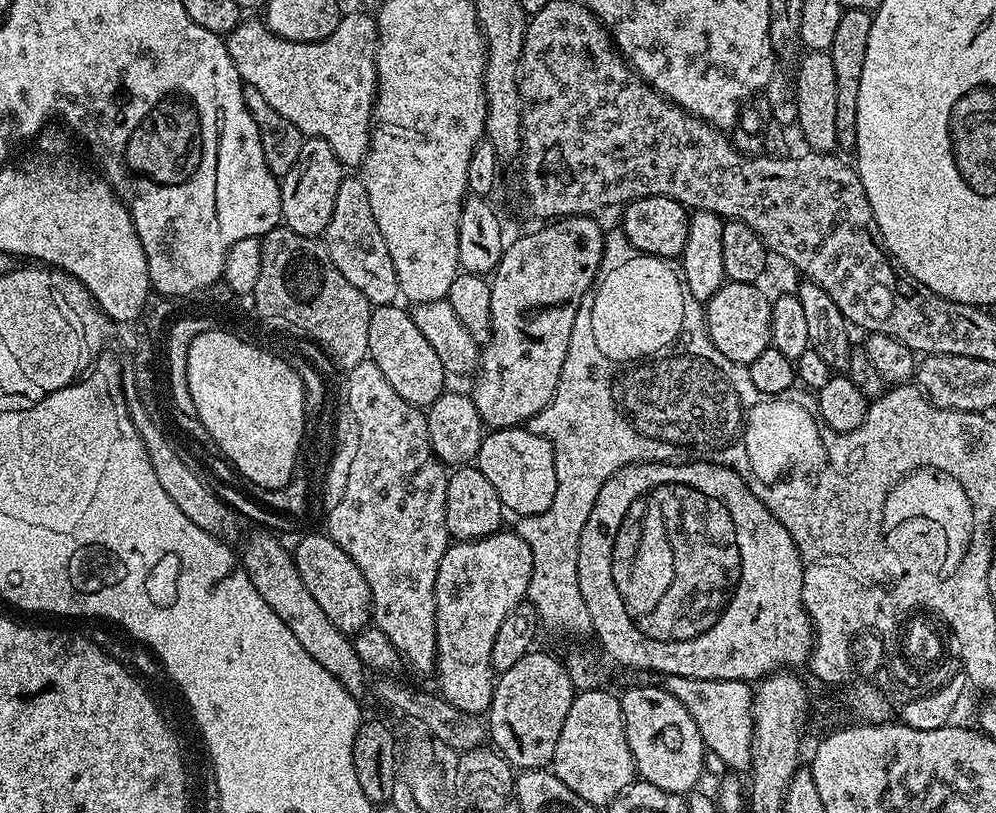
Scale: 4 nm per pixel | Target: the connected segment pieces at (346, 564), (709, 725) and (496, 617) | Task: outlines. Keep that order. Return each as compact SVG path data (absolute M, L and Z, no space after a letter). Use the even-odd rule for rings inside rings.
M327 534L304 536L294 547L294 559L302 582L306 582L306 590L314 594L314 602L322 606L326 618L330 618L330 622L334 622L338 630L355 634L369 627L372 618L370 586L366 586L362 570L358 570L350 554L342 550L342 546L335 544Z
M663 674L658 680L659 687L665 688L694 718L694 726L698 726L698 734L702 734L702 742L709 753L712 752L725 764L728 770L736 774L744 774L752 766L752 693L753 685L747 680L703 680L702 678L686 678L682 674Z
M501 530L481 540L449 543L436 579L436 670L439 695L458 710L487 713L494 673L490 650L498 626L528 595L534 566L530 546L515 530Z

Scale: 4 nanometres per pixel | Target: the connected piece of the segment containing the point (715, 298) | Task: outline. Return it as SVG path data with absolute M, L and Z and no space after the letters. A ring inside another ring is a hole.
M726 282L722 287L706 301L704 310L704 321L708 323L708 333L730 358L730 362L738 362L747 366L762 354L762 350L770 347L772 339L770 338L770 318L772 317L772 306L766 298L759 293L755 284L733 284Z

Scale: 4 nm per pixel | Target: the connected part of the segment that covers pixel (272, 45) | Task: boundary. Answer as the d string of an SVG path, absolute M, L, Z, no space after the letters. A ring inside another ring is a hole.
M361 11L352 12L349 16L348 13L341 15L338 26L324 40L287 40L268 29L268 25L263 19L248 20L248 18L241 19L236 29L233 32L229 32L226 37L228 53L245 85L254 90L258 90L258 94L262 94L262 98L266 98L266 102L270 102L270 106L274 106L274 110L278 110L278 114L282 114L282 118L287 118L290 122L294 122L294 126L298 126L298 130L302 130L305 138L330 142L330 150L334 150L334 154L340 159L345 169L348 170L359 169L364 163L364 155L368 153L368 143L372 137L372 111L376 105L376 47L378 46L376 17L367 11Z

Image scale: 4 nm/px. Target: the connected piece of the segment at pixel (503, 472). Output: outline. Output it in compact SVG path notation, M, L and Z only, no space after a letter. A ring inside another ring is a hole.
M527 426L489 431L480 444L474 464L486 474L490 486L498 490L498 498L509 513L516 512L515 515L521 517L550 510L554 490L558 490L558 474L552 443L545 436L534 434Z

